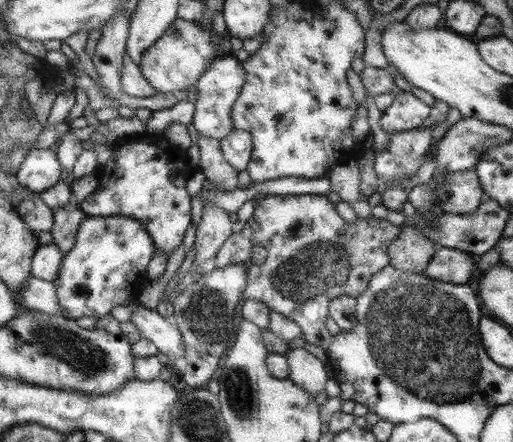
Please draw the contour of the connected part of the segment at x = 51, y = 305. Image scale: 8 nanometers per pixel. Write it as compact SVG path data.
M33 276L23 286L23 290L19 292L19 298L16 301L25 305L25 308L29 310L51 315L64 315L63 309L59 305L57 291L53 282L47 282Z

